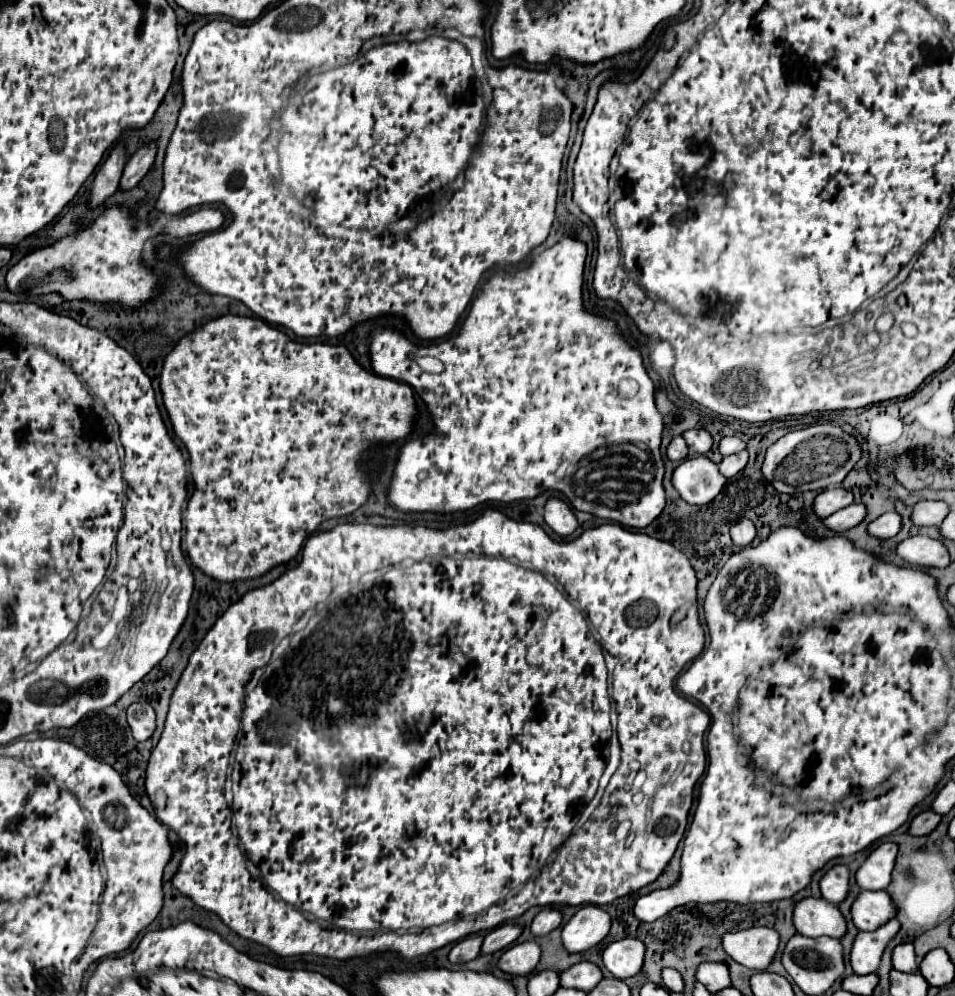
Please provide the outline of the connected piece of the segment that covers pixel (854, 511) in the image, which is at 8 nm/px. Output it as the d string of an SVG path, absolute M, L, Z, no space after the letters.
M851 504L847 508L841 508L841 510L833 512L831 516L827 516L825 520L821 520L821 524L831 532L841 534L841 532L857 526L863 520L863 516L865 516L865 506Z

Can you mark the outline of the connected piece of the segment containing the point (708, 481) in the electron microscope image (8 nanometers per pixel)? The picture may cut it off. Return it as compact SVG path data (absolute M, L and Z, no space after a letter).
M705 456L685 458L671 476L673 488L689 504L709 504L723 488L725 478Z

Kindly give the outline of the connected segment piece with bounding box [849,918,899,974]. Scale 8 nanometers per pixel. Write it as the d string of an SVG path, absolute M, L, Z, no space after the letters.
M887 920L881 924L881 928L873 932L859 932L853 940L851 954L849 954L849 964L855 974L871 974L877 970L881 954L885 950L885 944L897 934L899 922Z

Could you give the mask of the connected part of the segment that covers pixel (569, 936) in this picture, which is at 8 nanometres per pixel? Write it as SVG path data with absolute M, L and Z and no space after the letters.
M583 906L563 926L561 940L567 952L585 952L597 946L611 928L609 914L599 906Z

